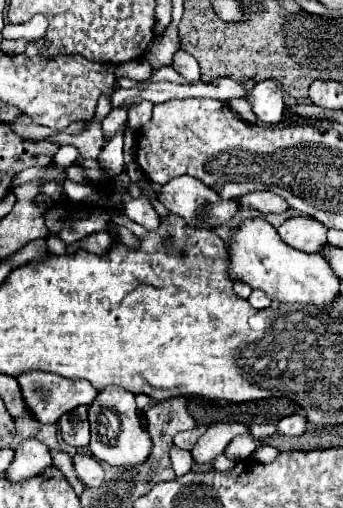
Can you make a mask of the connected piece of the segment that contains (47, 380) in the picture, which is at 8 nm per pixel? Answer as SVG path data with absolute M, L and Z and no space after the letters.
M26 372L26 374L20 374L20 378L16 380L22 388L26 406L32 410L38 422L56 422L68 410L74 410L80 404L90 404L90 400L98 396L98 390L88 380L70 380L48 372Z

